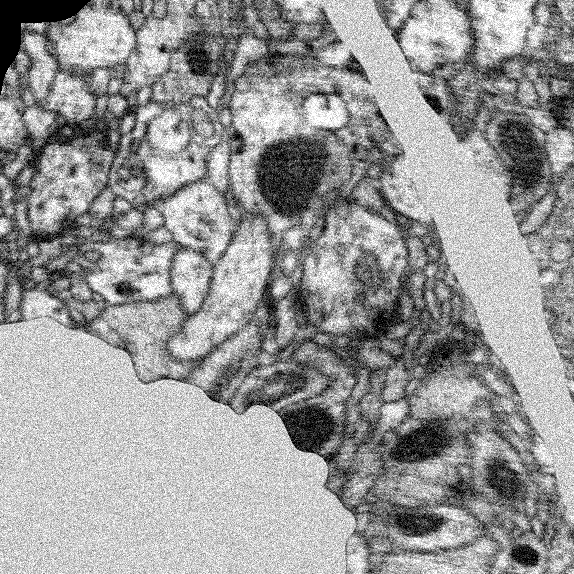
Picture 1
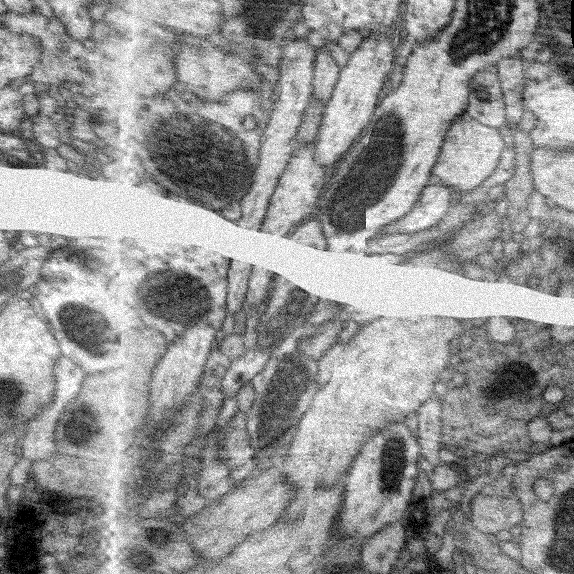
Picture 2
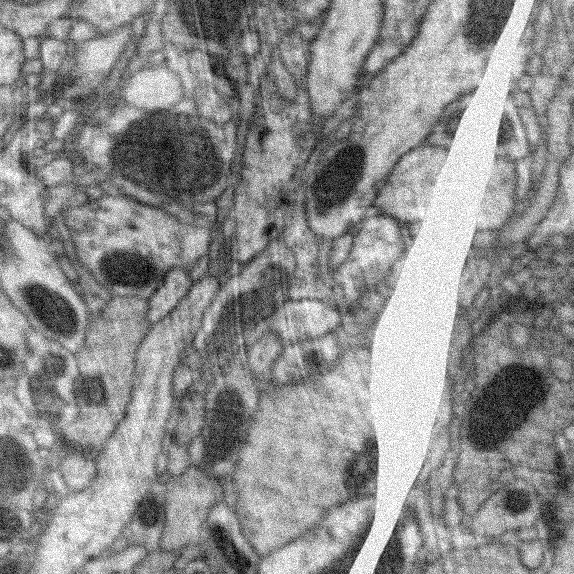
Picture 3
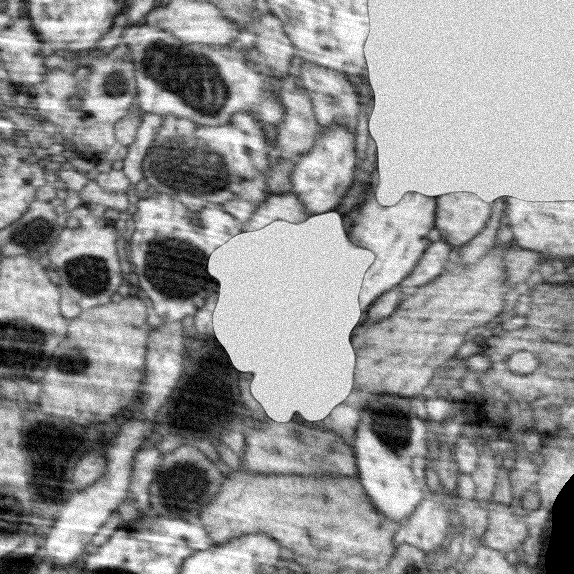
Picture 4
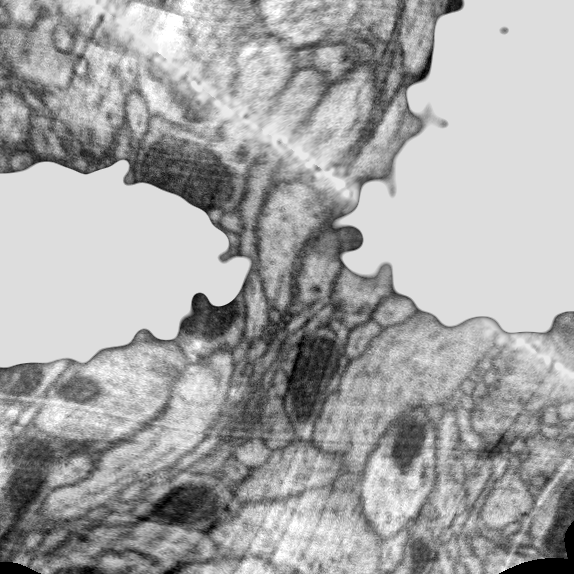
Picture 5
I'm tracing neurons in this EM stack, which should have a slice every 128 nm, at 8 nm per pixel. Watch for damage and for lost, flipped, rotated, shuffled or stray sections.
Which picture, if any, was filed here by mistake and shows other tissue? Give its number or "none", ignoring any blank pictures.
none

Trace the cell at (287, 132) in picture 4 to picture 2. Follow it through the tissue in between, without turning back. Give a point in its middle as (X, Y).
(327, 72)

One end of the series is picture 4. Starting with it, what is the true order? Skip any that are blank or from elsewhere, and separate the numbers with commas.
4, 5, 2, 3, 1

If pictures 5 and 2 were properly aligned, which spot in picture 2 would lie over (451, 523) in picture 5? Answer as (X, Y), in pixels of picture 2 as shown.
(445, 517)

